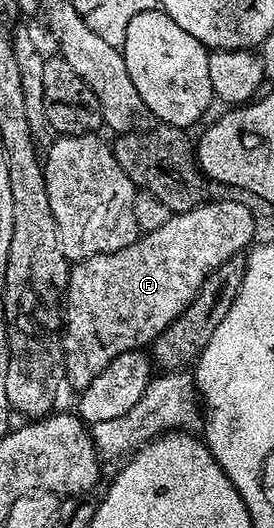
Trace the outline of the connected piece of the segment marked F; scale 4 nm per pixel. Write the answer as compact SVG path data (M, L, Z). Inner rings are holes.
M208 200L204 202L203 205L193 208L184 214L172 214L169 220L165 220L165 224L161 228L146 231L136 242L129 244L125 248L121 248L117 252L98 254L92 258L85 258L81 262L74 263L74 265L70 267L67 276L63 328L61 331L63 336L63 365L65 367L66 381L71 381L72 384L75 385L74 389L76 391L84 390L117 356L121 356L130 350L150 347L155 339L159 337L159 334L165 332L165 328L169 324L173 324L173 320L177 320L185 307L195 299L197 292L203 288L207 277L217 268L221 268L225 264L225 260L229 260L230 257L235 255L242 255L244 251L252 245L251 237L253 237L254 234L255 214L245 203L214 202L214 200Z

